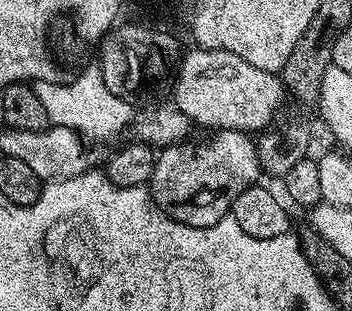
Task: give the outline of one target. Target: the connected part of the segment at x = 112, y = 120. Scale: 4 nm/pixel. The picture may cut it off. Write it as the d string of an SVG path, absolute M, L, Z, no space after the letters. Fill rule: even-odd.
M92 71L85 81L73 79L63 85L38 81L34 88L42 107L46 107L46 115L51 124L68 127L85 139L116 137L123 129L129 128L134 117L134 109L127 105L127 100L111 93L96 71Z

